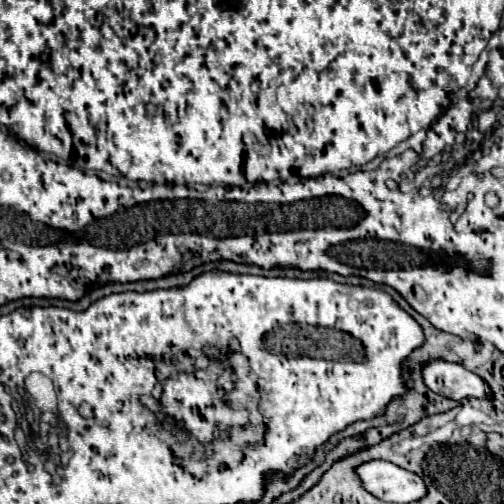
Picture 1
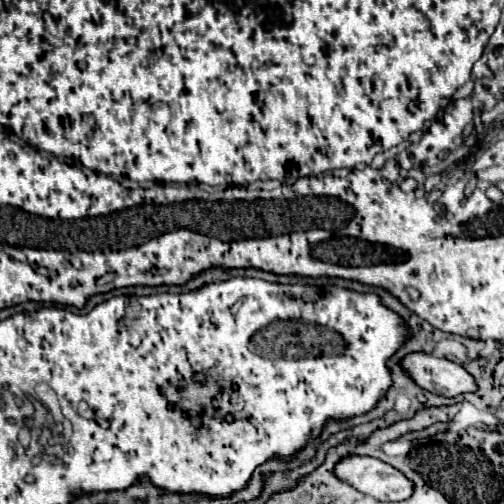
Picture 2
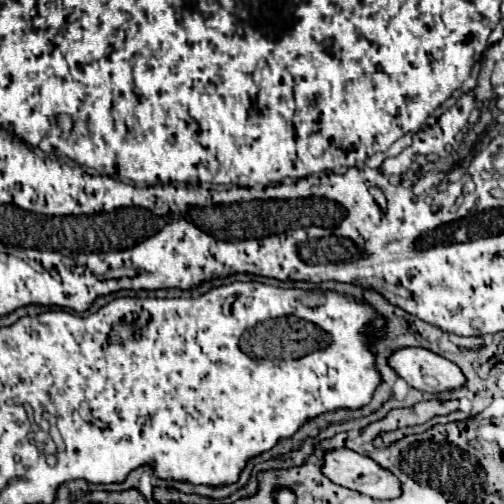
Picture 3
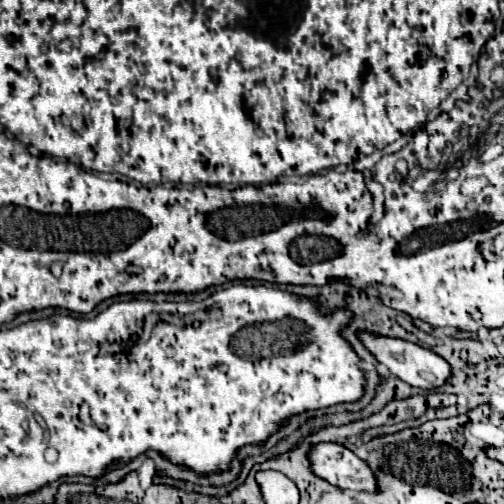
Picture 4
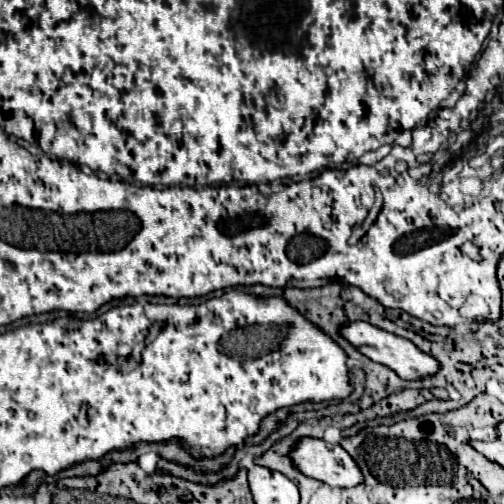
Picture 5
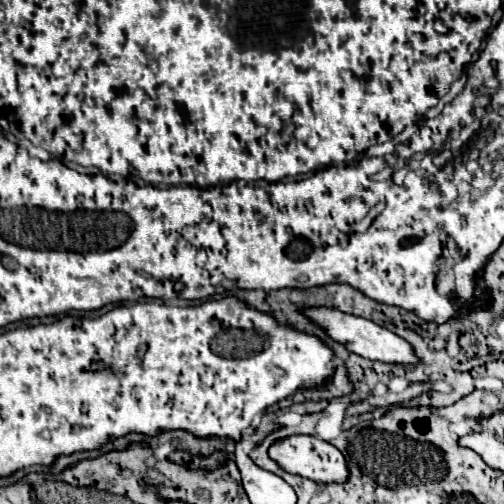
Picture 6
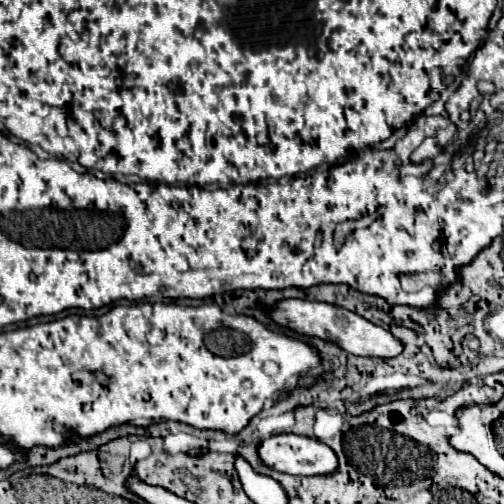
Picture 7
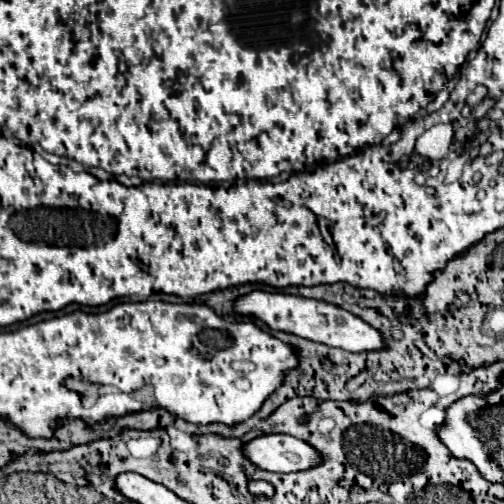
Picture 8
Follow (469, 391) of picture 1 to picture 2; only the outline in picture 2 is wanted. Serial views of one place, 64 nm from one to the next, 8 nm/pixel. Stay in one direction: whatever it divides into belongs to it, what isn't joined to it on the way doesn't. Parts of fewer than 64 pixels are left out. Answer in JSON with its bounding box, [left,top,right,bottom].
[402,352,478,398]

